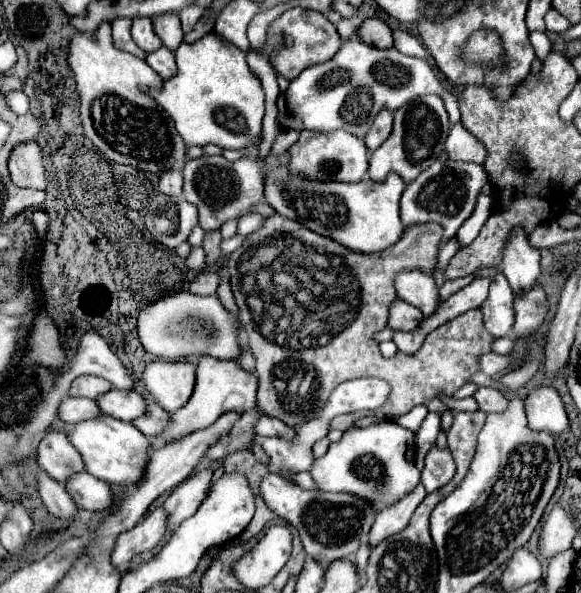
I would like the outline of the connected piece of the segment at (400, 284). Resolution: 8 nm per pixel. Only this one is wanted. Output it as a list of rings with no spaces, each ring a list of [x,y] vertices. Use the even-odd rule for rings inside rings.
[[[419,270],[401,272],[395,278],[395,290],[401,300],[417,306],[425,316],[435,314],[435,310],[439,308],[439,286],[435,284],[435,278],[431,274]]]

